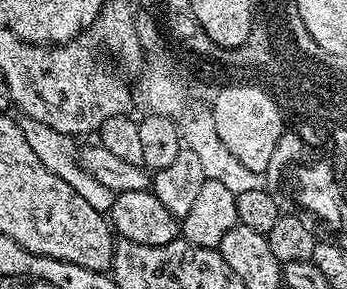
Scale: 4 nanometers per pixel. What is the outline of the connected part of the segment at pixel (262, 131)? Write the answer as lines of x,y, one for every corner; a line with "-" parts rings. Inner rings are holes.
254,90
226,91
218,99
217,124
218,131
221,131
220,141
224,141
228,153
232,153
240,165
245,165
249,171
264,173
268,169
272,153
282,137
284,124
278,120
278,113
265,94

